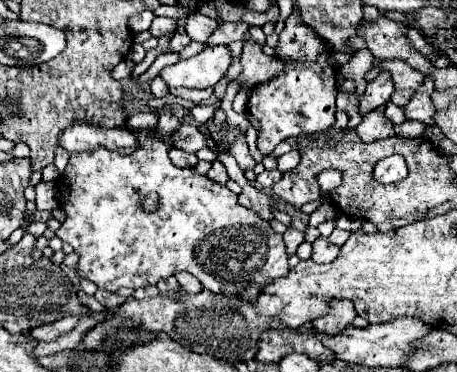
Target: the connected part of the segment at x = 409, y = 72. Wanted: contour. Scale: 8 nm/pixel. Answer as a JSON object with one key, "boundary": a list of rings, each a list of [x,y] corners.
{"boundary":[[[374,59],[374,65],[392,75],[392,81],[394,81],[396,89],[408,89],[408,91],[416,93],[418,87],[424,83],[424,75],[418,73],[416,69],[408,67],[404,61],[396,61],[396,59],[394,61],[380,61],[380,59]]]}

